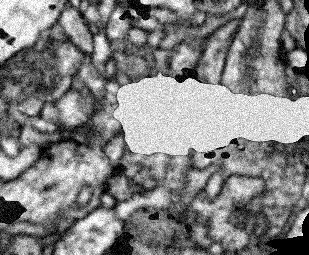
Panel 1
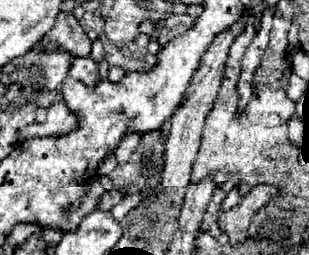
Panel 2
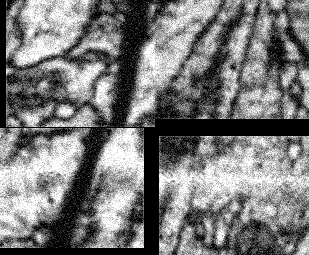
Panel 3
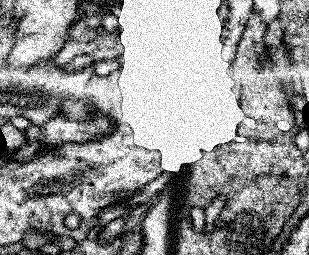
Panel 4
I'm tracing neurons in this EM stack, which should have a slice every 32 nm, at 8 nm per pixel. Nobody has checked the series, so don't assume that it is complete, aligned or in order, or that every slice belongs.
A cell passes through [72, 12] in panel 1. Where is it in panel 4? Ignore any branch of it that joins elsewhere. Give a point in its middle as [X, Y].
[85, 39]

